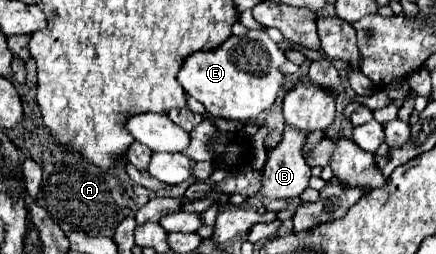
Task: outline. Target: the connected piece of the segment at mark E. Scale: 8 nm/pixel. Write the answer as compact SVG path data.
M248 30L244 36L230 36L218 50L190 54L178 72L178 82L196 98L214 118L226 120L248 120L256 118L260 112L268 110L278 90L282 90L284 76L278 68L286 62L284 52L268 38L262 30Z

